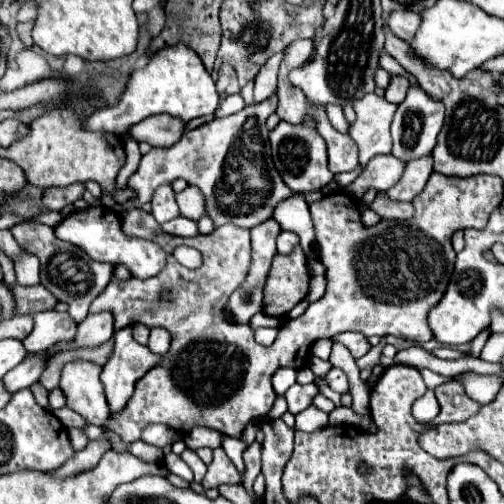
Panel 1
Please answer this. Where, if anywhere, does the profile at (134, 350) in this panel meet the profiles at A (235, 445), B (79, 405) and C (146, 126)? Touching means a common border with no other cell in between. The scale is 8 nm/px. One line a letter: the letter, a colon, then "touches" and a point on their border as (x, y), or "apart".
A: apart
B: touches (104, 391)
C: apart

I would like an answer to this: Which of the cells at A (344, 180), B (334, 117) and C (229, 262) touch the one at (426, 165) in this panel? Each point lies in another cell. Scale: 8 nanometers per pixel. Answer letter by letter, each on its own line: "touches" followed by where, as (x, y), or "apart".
A: apart
B: apart
C: touches (424, 187)

